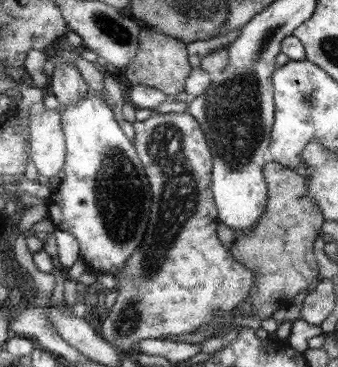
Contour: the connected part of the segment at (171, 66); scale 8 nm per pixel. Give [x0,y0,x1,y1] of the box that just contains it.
[121,25,191,98]

